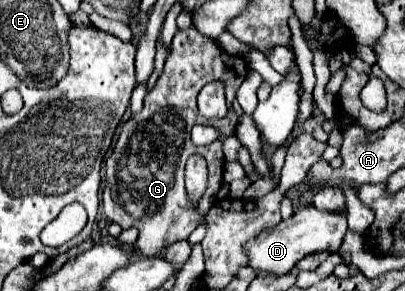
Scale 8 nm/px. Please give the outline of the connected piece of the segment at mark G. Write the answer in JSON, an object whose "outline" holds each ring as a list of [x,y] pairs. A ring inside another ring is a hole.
{"outline":[[[193,26],[189,30],[179,30],[171,42],[171,52],[167,54],[165,60],[165,68],[159,76],[159,80],[155,82],[155,86],[151,88],[151,92],[145,96],[143,100],[143,108],[133,114],[119,132],[117,144],[115,148],[109,152],[107,160],[105,160],[105,190],[103,190],[103,212],[105,216],[119,224],[121,228],[137,228],[139,230],[139,238],[135,240],[135,244],[131,246],[131,250],[135,254],[145,254],[145,256],[153,256],[159,254],[161,250],[169,247],[173,243],[188,239],[189,234],[201,224],[203,214],[199,214],[199,210],[195,210],[185,196],[185,162],[191,154],[205,154],[207,166],[209,166],[209,186],[205,190],[205,206],[211,206],[213,200],[211,196],[219,190],[219,186],[223,184],[223,154],[221,154],[221,142],[213,142],[211,146],[195,146],[191,142],[191,128],[197,124],[199,120],[199,110],[197,110],[197,96],[199,90],[207,84],[207,82],[223,82],[225,86],[225,96],[227,96],[227,106],[229,112],[225,118],[221,120],[213,120],[213,126],[217,126],[221,130],[221,134],[235,134],[235,126],[237,126],[237,114],[231,106],[237,88],[241,86],[241,82],[247,76],[247,62],[239,56],[231,56],[225,50],[221,50],[221,46],[211,40],[211,38],[201,38],[201,34],[197,34],[197,30],[193,30]]]}

